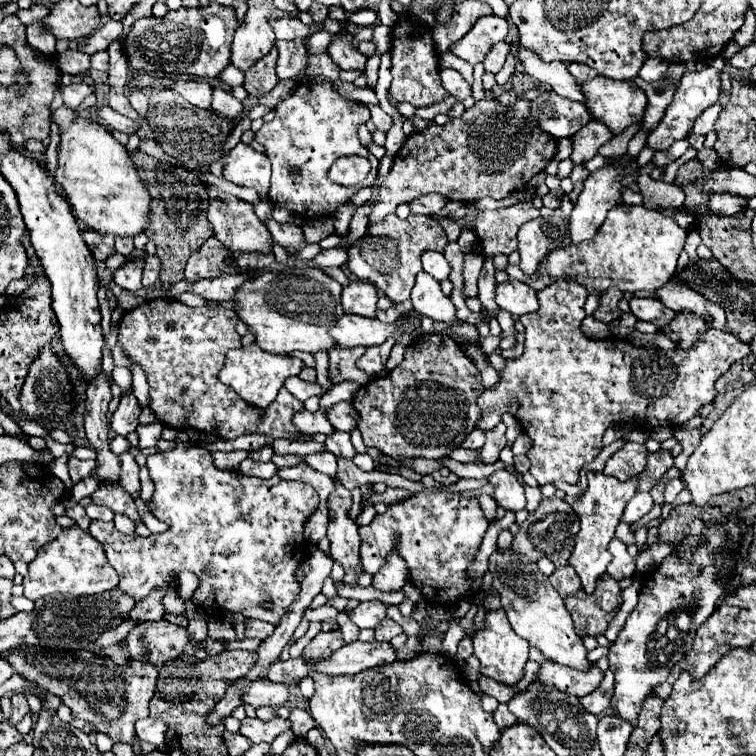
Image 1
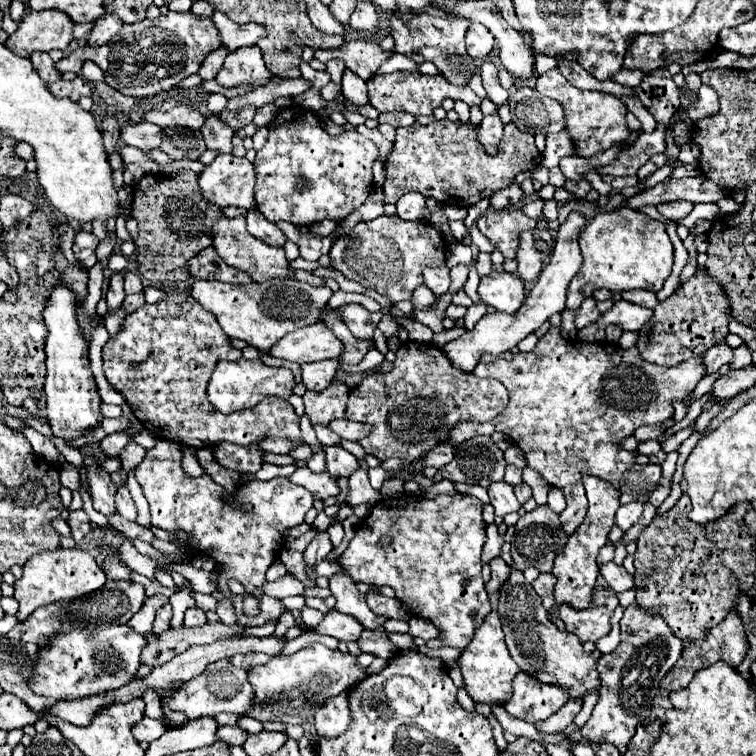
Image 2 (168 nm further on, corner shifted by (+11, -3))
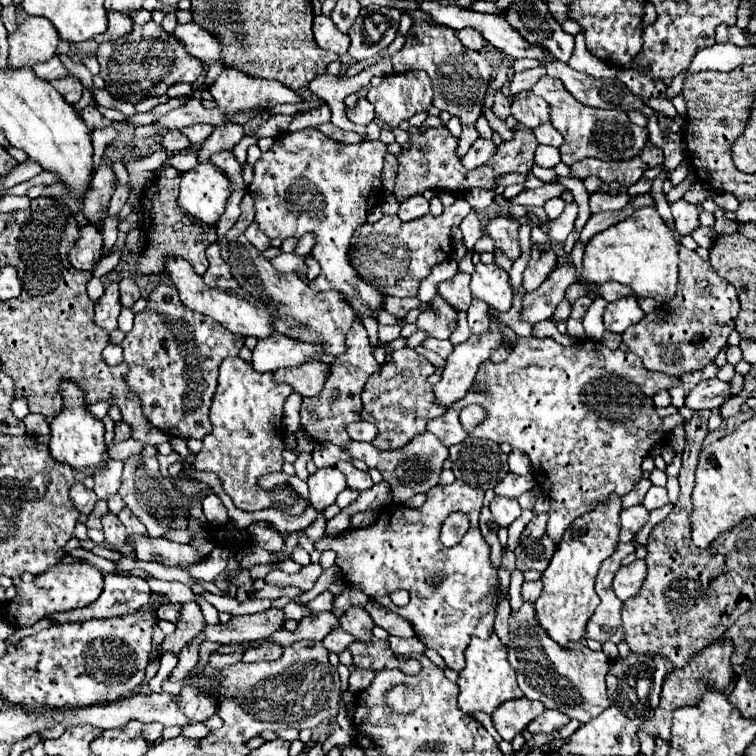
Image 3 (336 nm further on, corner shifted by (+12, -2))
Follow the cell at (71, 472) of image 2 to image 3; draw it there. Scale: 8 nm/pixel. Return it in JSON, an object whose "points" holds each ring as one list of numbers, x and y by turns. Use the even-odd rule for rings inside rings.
{"points":[[74,483,72,491,70,491,70,501,74,503,74,507,84,513,84,515,90,515,90,511,94,509,96,505,96,495,94,491,86,489,82,483]]}

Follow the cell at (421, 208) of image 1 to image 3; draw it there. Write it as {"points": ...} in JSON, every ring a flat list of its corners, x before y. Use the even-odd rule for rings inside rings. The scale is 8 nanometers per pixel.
{"points":[[414,195,412,199,406,199,400,203,400,211,398,211,398,217,402,221,414,221,414,219,420,219,428,213,428,199,424,199,422,195]]}

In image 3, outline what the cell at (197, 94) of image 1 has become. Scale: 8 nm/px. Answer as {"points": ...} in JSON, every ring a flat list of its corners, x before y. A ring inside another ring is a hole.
{"points":[[196,125,196,127,186,127,186,129,182,129,182,133,184,133,194,145,200,145,202,141,206,141,206,139,212,135,212,131,214,131,214,127,210,127,210,125]]}

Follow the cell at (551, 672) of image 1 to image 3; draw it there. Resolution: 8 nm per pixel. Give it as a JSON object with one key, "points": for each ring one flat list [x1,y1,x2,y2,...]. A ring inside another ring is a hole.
{"points":[[516,699,516,703,504,703,504,707,498,707,498,711,492,713,492,721,496,731,504,741,512,741,520,731,526,729,526,725,536,717,544,713,544,705,530,701,530,699]]}

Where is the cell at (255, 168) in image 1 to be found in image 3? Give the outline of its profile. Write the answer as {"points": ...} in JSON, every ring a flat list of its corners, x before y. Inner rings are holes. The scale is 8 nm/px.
{"points":[[198,163,182,175,178,207,184,215,206,225,216,225,224,213,226,199,228,179,212,163]]}

